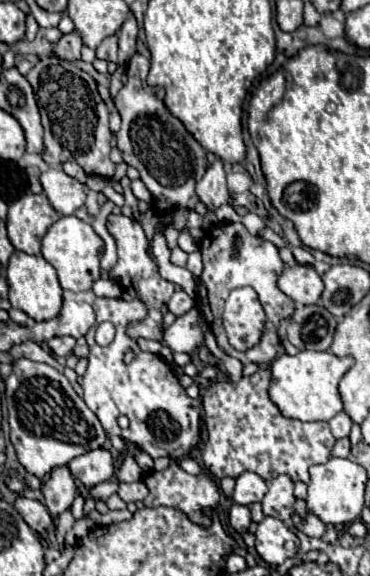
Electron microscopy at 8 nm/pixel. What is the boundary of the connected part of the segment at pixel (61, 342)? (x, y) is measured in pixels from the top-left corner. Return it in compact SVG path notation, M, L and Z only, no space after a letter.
M53 337L53 339L47 341L47 345L49 345L49 349L51 349L55 355L65 357L65 355L69 355L69 353L73 351L75 339L73 339L73 337Z

